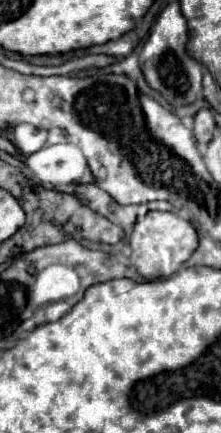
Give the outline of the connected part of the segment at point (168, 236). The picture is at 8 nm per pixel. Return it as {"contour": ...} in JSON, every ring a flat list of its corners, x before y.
{"contour":[[148,212,144,218,136,222,134,232,130,236,130,248,132,248,130,262,146,280,168,278,198,248,198,236,196,236,194,226,188,220,172,212]]}

